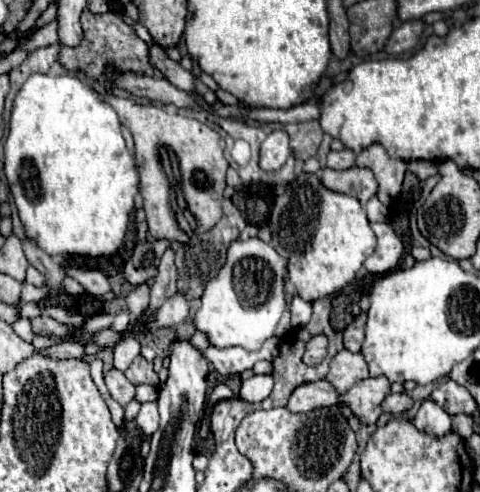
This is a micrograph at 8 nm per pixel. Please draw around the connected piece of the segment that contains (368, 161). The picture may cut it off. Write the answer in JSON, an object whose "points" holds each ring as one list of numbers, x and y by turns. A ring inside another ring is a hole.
{"points":[[375,143,373,147,367,147,357,155,357,167,367,167,373,171,379,183,377,197,383,205,391,205,397,199,401,191,403,175,407,171,407,163,389,159,387,151]]}

